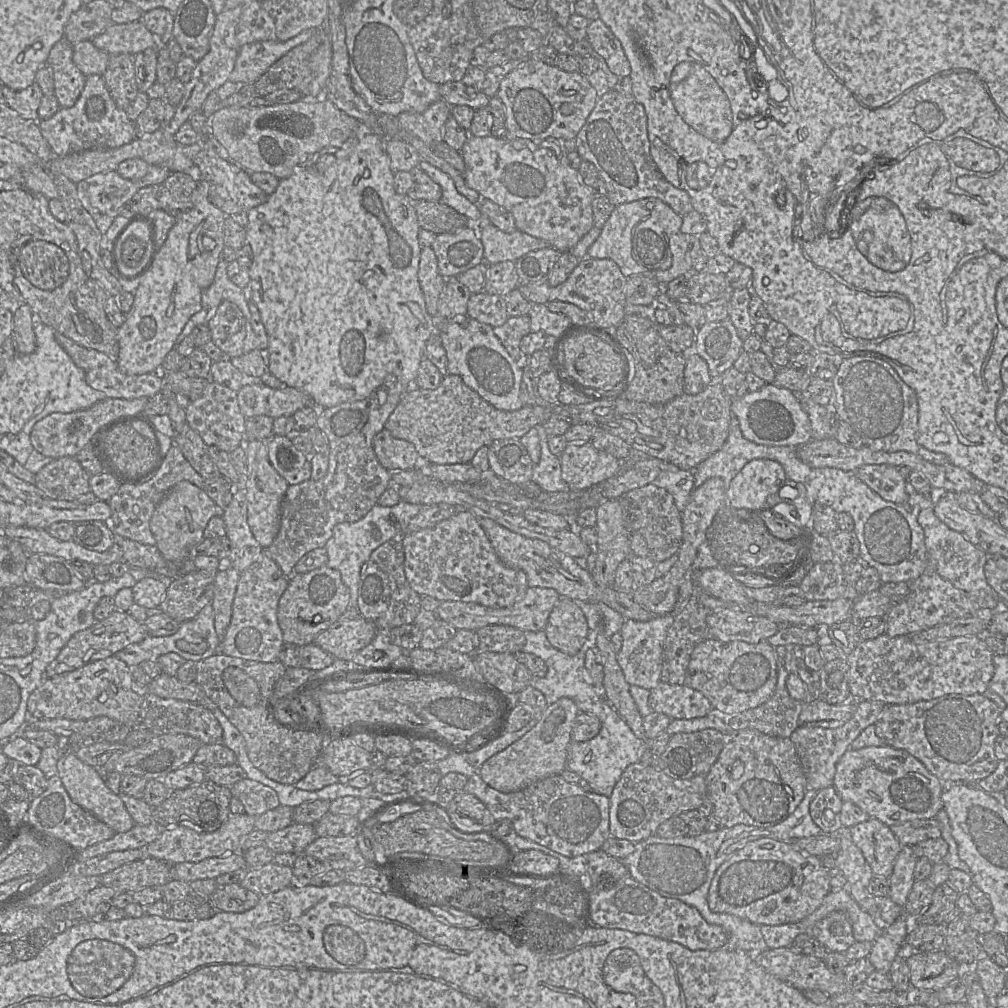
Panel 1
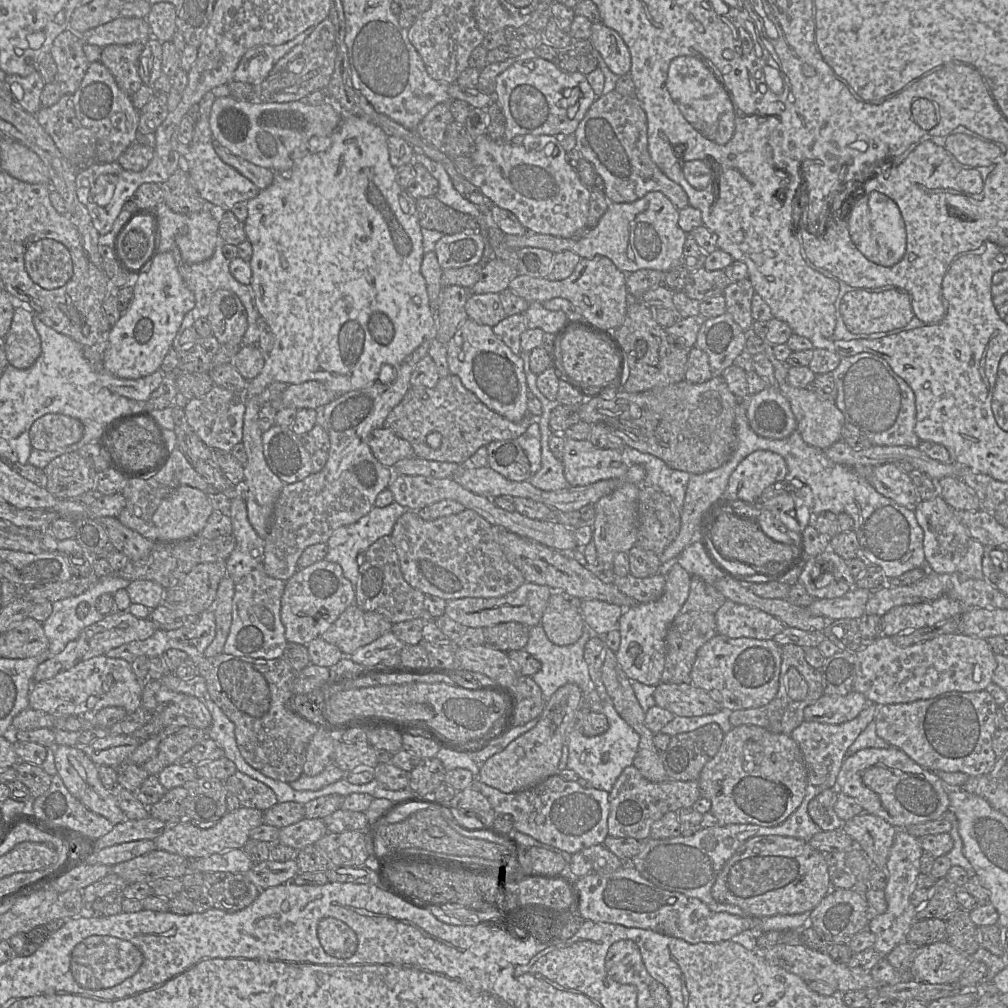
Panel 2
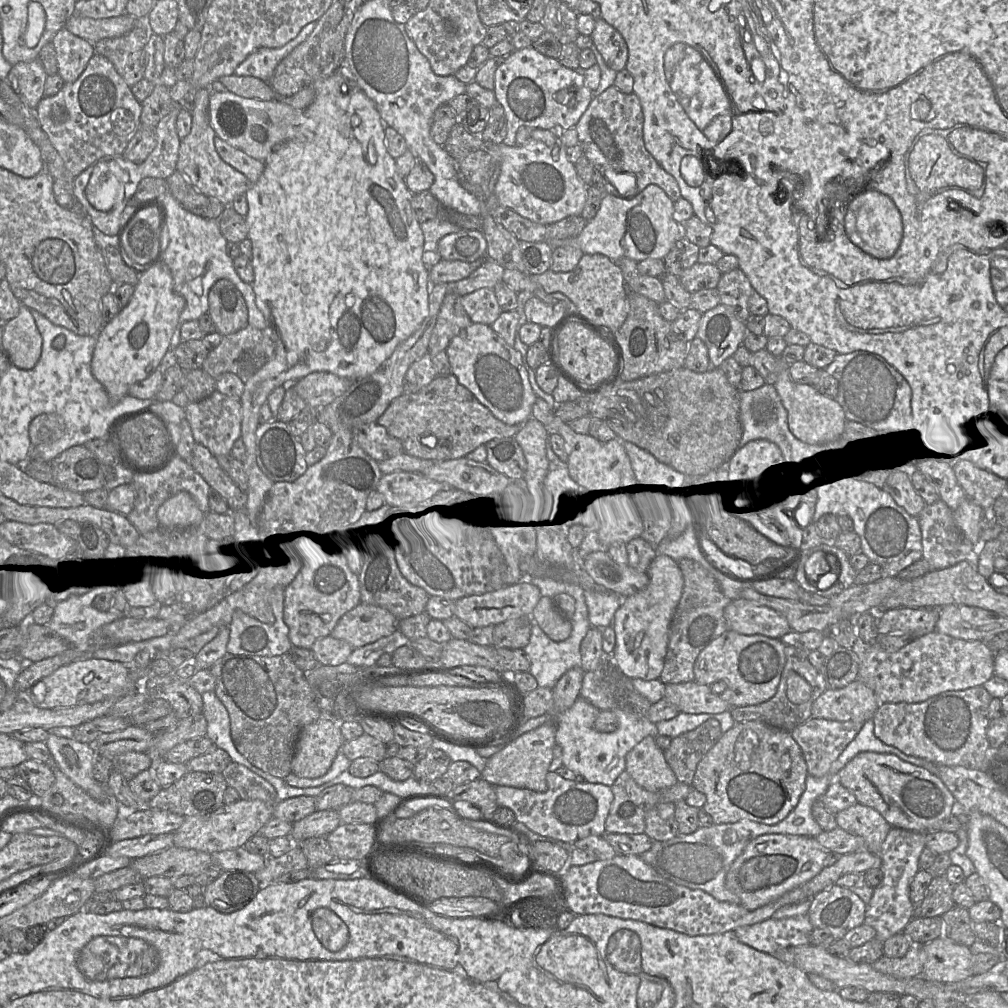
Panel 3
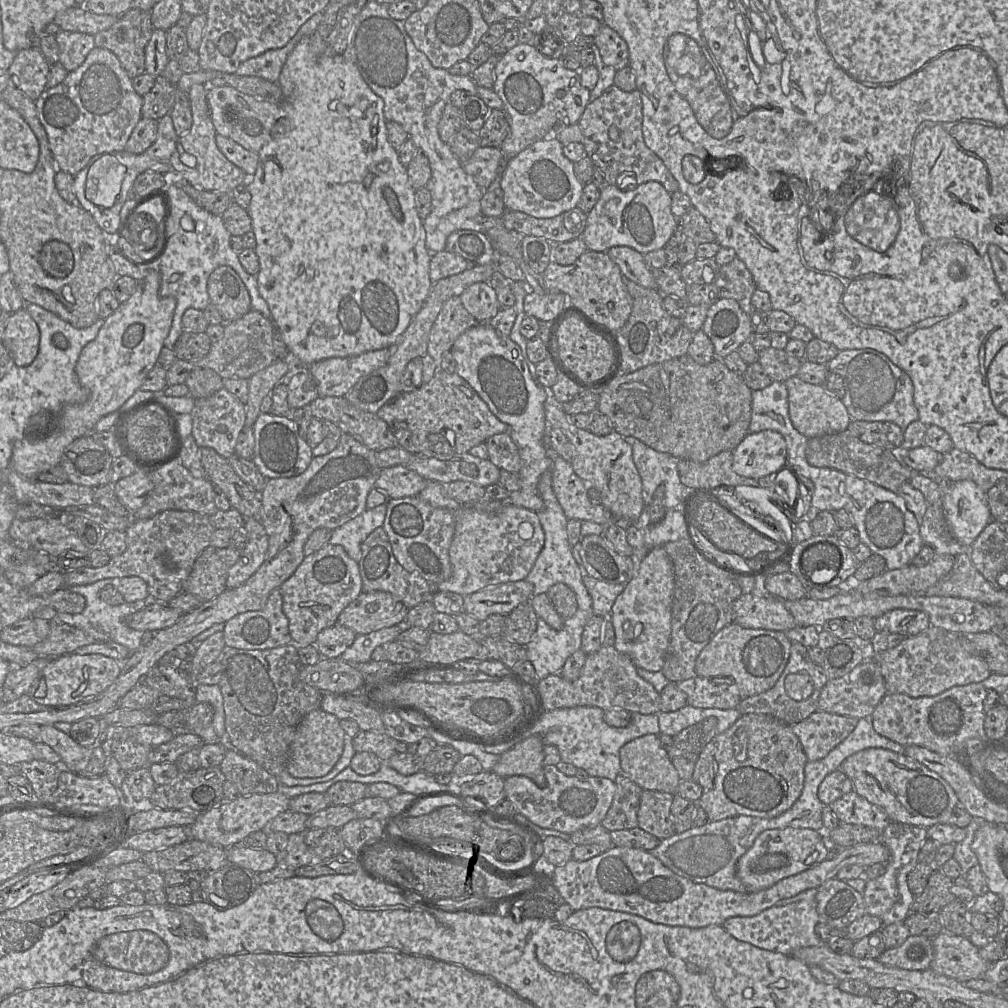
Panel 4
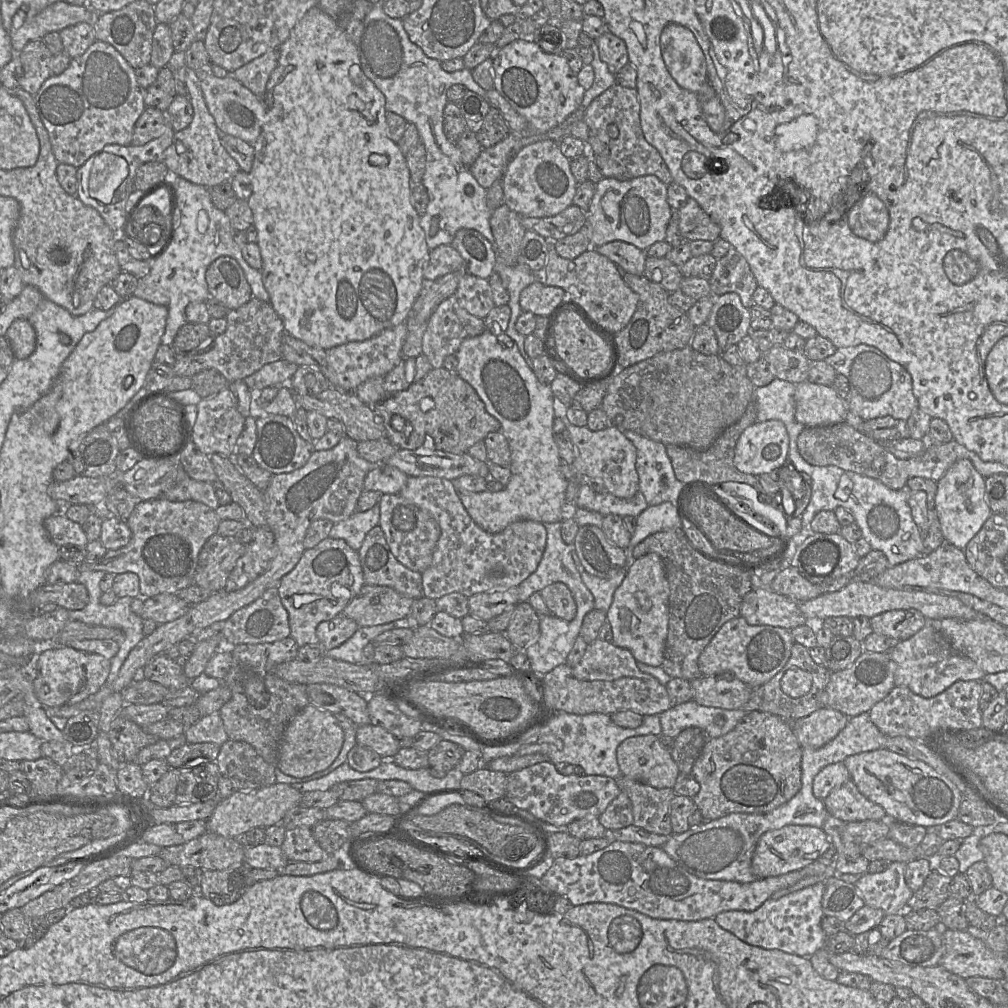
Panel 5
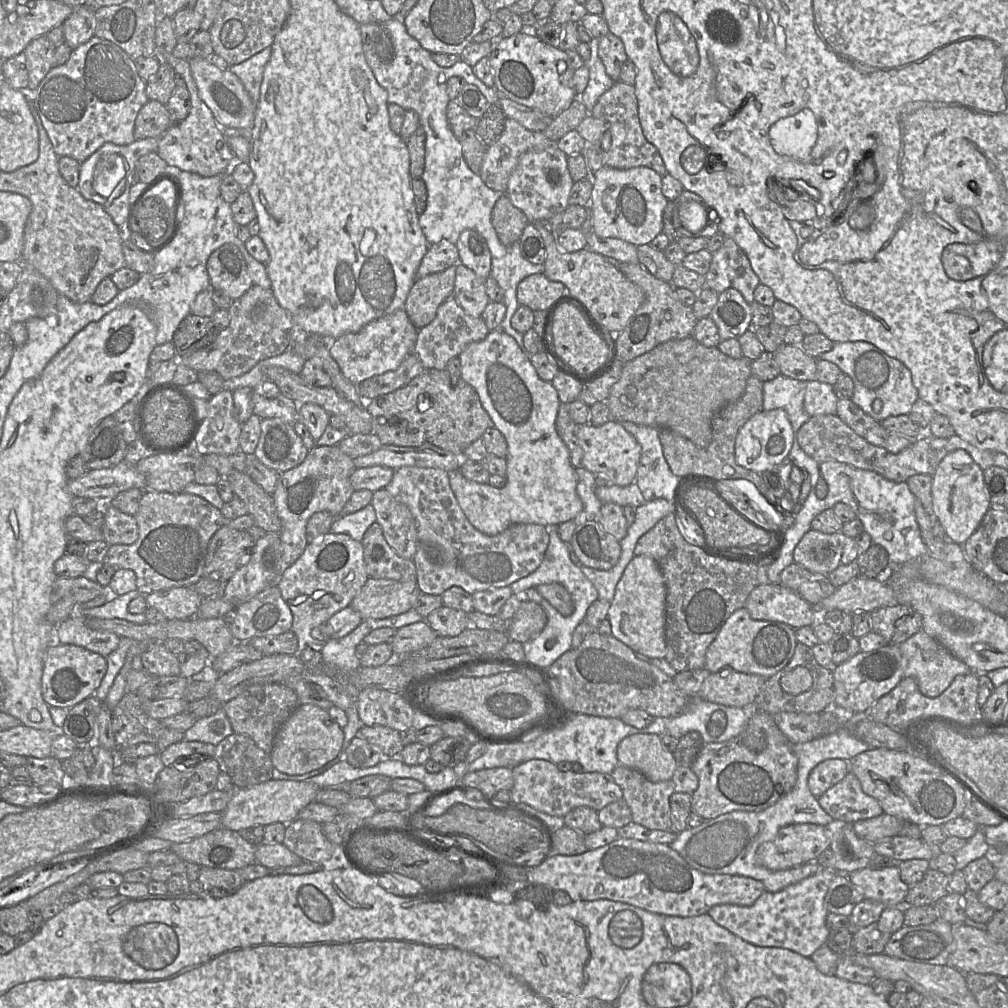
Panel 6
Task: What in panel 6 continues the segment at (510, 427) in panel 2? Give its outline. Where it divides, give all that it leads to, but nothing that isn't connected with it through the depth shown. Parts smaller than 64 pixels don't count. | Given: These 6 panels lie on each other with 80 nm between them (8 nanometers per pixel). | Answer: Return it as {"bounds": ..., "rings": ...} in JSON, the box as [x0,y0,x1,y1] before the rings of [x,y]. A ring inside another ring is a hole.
{"bounds":[365,369,494,454],"rings":[[[425,369],[405,386],[365,401],[372,418],[372,431],[382,445],[403,447],[433,444],[463,454],[464,450],[494,426],[476,391],[462,379],[453,379],[447,369]]]}

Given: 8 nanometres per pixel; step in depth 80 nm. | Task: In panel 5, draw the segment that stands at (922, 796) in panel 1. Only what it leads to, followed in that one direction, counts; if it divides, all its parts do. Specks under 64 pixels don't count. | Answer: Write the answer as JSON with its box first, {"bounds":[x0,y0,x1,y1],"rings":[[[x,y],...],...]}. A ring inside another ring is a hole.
{"bounds":[843,748,963,828],"rings":[[[882,748],[852,755],[843,762],[859,791],[882,806],[891,821],[928,828],[957,818],[963,794],[950,779],[921,760]]]}

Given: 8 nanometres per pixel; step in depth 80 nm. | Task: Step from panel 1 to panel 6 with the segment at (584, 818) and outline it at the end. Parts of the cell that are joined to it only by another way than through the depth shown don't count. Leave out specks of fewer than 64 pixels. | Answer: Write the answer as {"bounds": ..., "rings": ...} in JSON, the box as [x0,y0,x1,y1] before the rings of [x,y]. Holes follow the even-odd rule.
{"bounds":[511,759,623,817],"rings":[[[532,759],[512,768],[514,785],[511,797],[514,805],[527,804],[538,811],[551,816],[564,817],[569,811],[579,806],[587,806],[596,811],[608,804],[623,799],[621,788],[609,774],[599,772],[575,773],[561,771],[556,764]]]}

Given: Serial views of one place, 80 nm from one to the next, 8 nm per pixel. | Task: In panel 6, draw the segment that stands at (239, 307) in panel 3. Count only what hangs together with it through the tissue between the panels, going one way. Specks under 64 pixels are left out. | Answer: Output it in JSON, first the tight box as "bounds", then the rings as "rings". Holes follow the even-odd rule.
{"bounds":[207,243,253,300],"rings":[[[226,243],[211,253],[207,272],[213,290],[219,290],[232,300],[240,298],[252,286],[253,281],[239,248]]]}

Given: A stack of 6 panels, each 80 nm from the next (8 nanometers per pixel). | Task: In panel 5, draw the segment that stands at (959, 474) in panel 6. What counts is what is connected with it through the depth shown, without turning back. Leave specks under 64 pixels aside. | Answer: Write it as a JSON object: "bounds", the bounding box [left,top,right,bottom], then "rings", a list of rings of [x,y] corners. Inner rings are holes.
{"bounds":[935,460,992,550],"rings":[[[959,460],[937,481],[935,509],[945,541],[964,550],[992,514],[986,500],[985,478],[969,460]]]}

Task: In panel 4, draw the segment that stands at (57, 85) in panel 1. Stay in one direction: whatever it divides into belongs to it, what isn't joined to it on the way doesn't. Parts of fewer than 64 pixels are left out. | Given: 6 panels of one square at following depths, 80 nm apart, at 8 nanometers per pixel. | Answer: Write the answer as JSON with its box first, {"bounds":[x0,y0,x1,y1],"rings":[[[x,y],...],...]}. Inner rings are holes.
{"bounds":[55,31,95,72],"rings":[[[59,31],[55,37],[59,46],[59,62],[68,72],[80,67],[95,47],[95,39],[91,34]]]}

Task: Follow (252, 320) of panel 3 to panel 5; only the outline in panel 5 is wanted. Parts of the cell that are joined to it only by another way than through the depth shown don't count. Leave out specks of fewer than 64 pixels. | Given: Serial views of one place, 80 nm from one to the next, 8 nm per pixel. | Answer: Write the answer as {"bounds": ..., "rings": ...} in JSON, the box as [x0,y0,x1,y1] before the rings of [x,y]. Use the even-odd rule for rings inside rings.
{"bounds":[133,177,269,346],"rings":[[[170,177],[176,208],[173,213],[173,229],[166,250],[152,262],[148,275],[140,278],[133,296],[148,302],[166,306],[168,316],[162,345],[172,346],[178,330],[186,322],[185,309],[191,302],[206,302],[210,297],[206,281],[206,271],[210,264],[221,256],[234,258],[244,271],[251,287],[252,296],[269,302],[269,294],[264,287],[262,273],[252,268],[244,259],[242,249],[235,242],[234,229],[225,213],[214,206],[209,188],[194,184],[182,177]]]}

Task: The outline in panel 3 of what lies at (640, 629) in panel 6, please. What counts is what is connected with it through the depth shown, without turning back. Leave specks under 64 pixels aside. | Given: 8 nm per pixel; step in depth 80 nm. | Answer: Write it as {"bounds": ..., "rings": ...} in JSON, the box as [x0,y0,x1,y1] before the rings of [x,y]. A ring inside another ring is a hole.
{"bounds":[611,553,684,681],"rings":[[[659,553],[646,573],[649,584],[643,590],[624,597],[615,612],[612,626],[616,634],[616,646],[611,658],[630,679],[650,681],[658,679],[664,668],[670,625],[682,596],[684,580],[678,562]]]}

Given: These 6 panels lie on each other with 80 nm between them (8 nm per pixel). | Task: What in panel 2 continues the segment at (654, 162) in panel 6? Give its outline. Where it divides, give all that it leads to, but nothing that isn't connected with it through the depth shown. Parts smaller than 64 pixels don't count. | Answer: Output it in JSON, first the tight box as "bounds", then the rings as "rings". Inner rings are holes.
{"bounds":[576,90,690,210],"rings":[[[613,90],[597,96],[576,131],[576,149],[582,158],[589,161],[600,175],[605,185],[605,195],[610,202],[631,203],[652,191],[664,194],[677,209],[681,210],[690,203],[683,188],[668,178],[653,162],[648,150],[646,113],[636,96],[625,96]]]}

